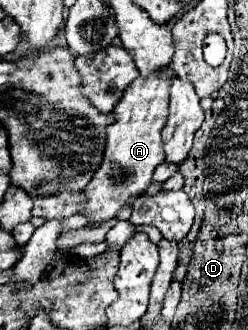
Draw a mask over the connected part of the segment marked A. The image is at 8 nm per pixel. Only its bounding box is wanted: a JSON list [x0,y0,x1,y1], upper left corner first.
[81,75,169,225]

